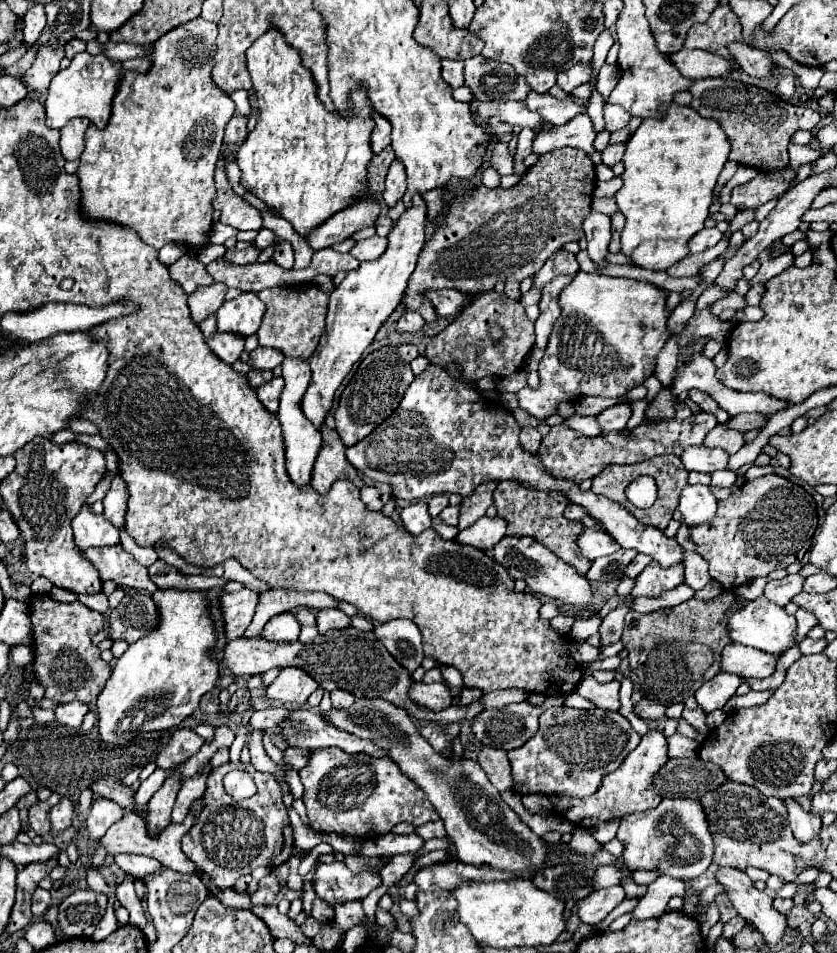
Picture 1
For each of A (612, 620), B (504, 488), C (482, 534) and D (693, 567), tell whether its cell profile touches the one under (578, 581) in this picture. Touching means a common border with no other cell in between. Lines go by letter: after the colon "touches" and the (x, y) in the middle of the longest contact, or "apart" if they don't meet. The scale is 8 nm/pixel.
A: apart
B: touches (549, 551)
C: touches (497, 543)
D: apart

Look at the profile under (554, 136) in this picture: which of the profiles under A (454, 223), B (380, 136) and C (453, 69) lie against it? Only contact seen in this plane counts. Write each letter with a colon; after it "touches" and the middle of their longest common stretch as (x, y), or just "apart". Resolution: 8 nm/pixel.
A: touches (564, 147)
B: apart
C: apart

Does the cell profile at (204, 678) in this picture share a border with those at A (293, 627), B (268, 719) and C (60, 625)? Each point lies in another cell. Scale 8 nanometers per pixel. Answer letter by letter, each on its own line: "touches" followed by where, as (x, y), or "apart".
A: apart
B: apart
C: touches (103, 688)

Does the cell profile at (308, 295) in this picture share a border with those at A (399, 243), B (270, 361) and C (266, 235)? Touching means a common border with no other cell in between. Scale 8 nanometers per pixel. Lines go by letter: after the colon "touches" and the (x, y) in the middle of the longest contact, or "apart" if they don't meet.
A: touches (325, 327)
B: touches (273, 349)
C: apart

